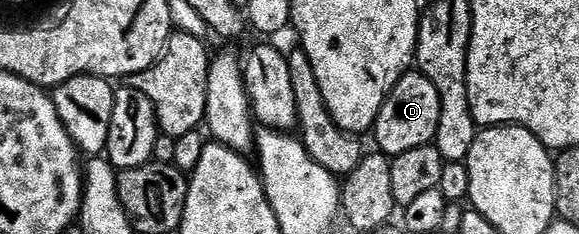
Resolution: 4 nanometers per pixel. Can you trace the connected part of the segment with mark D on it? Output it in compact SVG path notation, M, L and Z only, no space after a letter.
M410 70L391 88L381 107L375 124L376 146L382 155L394 157L432 144L437 137L440 112L441 98L435 85L431 85L429 78L420 71Z

